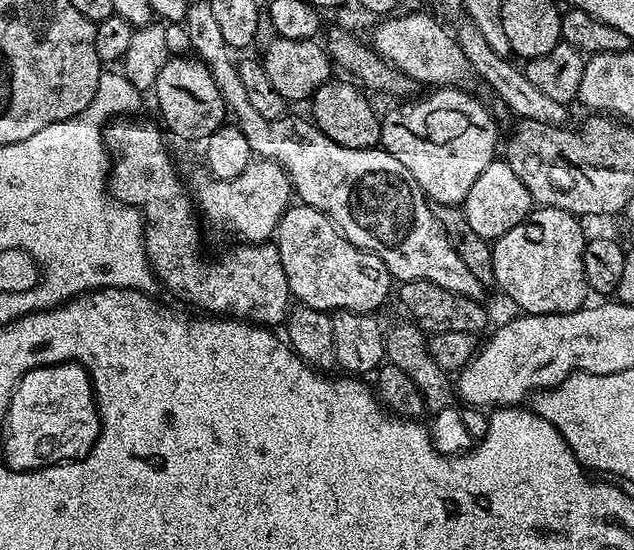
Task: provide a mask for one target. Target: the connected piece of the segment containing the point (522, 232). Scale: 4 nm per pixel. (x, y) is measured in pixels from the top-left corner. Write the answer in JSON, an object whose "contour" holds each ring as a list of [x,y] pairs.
{"contour":[[[545,206],[532,209],[527,219],[517,224],[517,228],[509,228],[505,236],[494,239],[491,251],[495,286],[503,289],[520,306],[520,311],[528,314],[568,314],[583,309],[589,297],[583,259],[588,239],[583,238],[579,222],[580,219],[576,215]]]}

